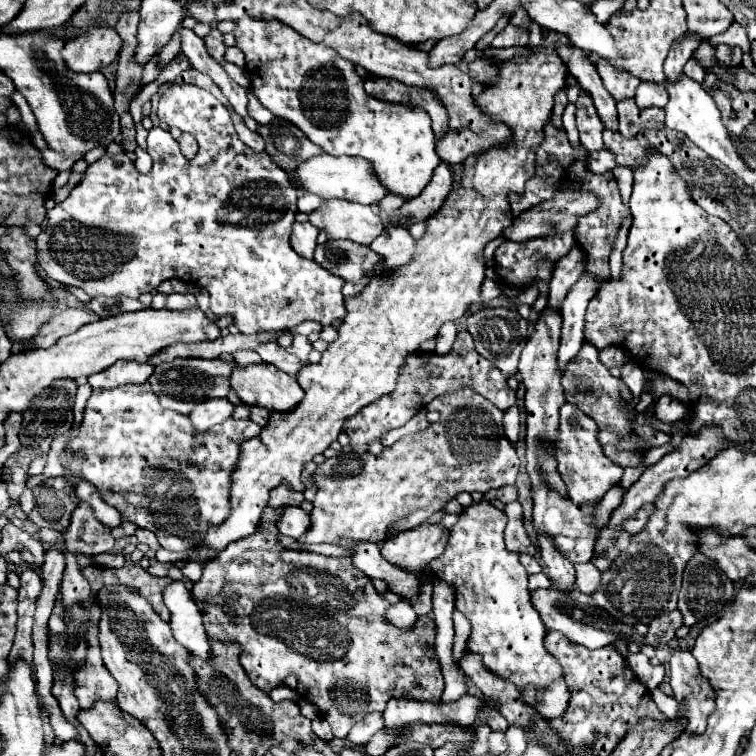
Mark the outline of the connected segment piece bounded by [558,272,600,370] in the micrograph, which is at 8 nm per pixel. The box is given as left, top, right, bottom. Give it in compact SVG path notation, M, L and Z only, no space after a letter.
M584 272L578 282L570 288L566 300L562 302L562 340L558 350L558 364L564 366L578 354L584 342L584 314L588 302L596 296L600 282L590 274Z

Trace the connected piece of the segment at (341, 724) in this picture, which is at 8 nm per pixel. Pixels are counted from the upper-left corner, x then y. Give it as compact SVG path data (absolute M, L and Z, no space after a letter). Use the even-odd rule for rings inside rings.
M266 506L264 508L264 514L262 514L262 524L260 528L248 536L248 538L242 538L242 540L236 540L232 544L228 544L228 548L224 548L212 562L204 564L204 574L202 574L202 580L194 584L194 596L198 600L202 600L206 604L206 610L202 614L202 620L204 620L204 628L208 632L210 638L216 638L216 640L222 640L222 642L238 642L242 646L242 654L240 654L240 662L244 666L244 670L248 672L252 684L260 690L266 690L270 692L272 688L280 686L282 680L288 676L288 674L296 674L298 678L298 694L306 700L310 700L318 710L320 714L324 714L324 720L330 722L332 726L332 734L336 738L346 738L350 728L360 722L366 714L370 712L382 712L386 708L386 702L390 698L414 698L414 700L428 700L428 702L440 702L440 696L444 692L444 676L440 672L440 666L438 662L430 660L426 656L426 644L434 644L434 626L432 626L432 620L430 618L420 618L418 620L418 626L414 630L398 630L394 626L390 626L386 620L384 620L384 612L386 608L390 606L390 602L386 602L378 592L376 588L372 586L372 580L366 576L366 574L360 574L360 570L356 570L356 566L352 566L352 562L348 562L348 558L332 558L332 556L325 556L321 554L308 554L308 552L299 552L297 550L285 548L280 546L278 542L278 528L276 528L276 520L278 520L278 508L274 506ZM224 592L238 592L240 598L238 600L226 600L222 594ZM228 602L236 612L238 612L238 618L236 622L232 622L224 612L222 612L222 604ZM332 710L338 710L338 716L328 716Z

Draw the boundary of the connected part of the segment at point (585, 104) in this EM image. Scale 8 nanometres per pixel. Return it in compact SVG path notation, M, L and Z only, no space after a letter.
M580 90L580 96L576 100L576 128L580 132L580 144L588 152L602 150L604 124L600 122L600 116L596 114L592 96L586 90Z

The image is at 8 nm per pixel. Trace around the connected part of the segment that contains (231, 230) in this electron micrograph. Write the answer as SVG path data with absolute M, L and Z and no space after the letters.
M190 84L166 86L160 96L158 118L198 140L200 150L196 158L184 158L178 142L168 130L152 128L148 134L148 154L152 156L154 166L148 174L138 174L134 162L124 152L102 156L90 164L84 180L62 204L48 210L40 226L42 234L36 238L38 264L48 278L82 288L92 298L140 298L140 294L156 290L160 282L170 278L192 282L210 292L212 312L218 316L234 316L242 334L284 330L304 320L316 320L328 326L334 318L344 318L344 278L330 274L318 262L300 258L288 242L298 200L298 192L290 184L288 172L276 166L266 152L248 148L238 138L226 106L202 88Z

